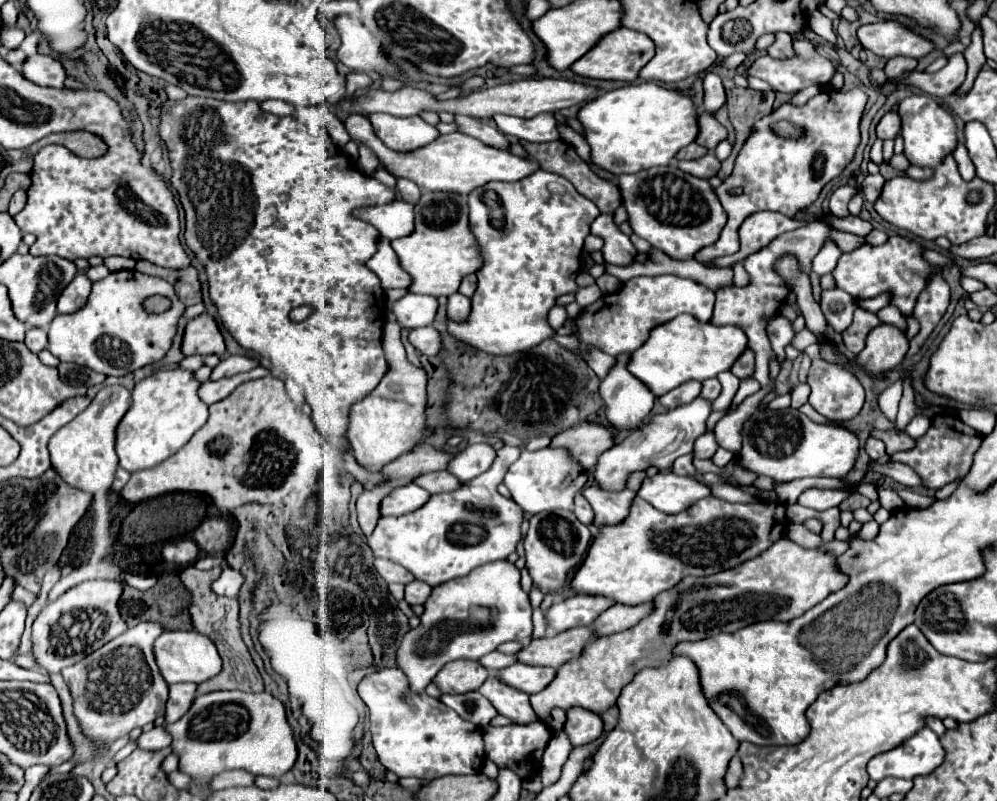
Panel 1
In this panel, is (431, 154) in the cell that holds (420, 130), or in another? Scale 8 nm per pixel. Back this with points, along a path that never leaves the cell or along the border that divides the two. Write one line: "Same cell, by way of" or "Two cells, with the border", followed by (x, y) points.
Two cells, with the border (368, 116), (376, 137), (388, 149), (392, 148), (398, 153), (417, 151), (433, 143), (441, 135)

